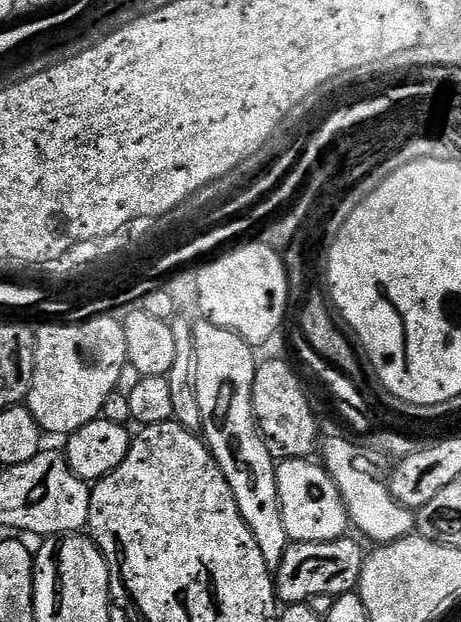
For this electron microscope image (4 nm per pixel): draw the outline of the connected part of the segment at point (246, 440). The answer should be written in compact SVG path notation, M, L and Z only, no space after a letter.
M198 320L194 326L194 354L192 353L192 381L198 401L198 417L200 434L210 454L216 460L220 472L228 480L228 488L232 488L232 496L240 508L240 516L248 524L256 544L260 544L260 552L264 552L264 560L272 568L282 562L288 545L284 532L284 522L278 503L278 485L276 484L276 459L264 441L257 422L254 420L252 408L252 384L256 369L255 347L250 346L239 334L220 328L205 320Z

